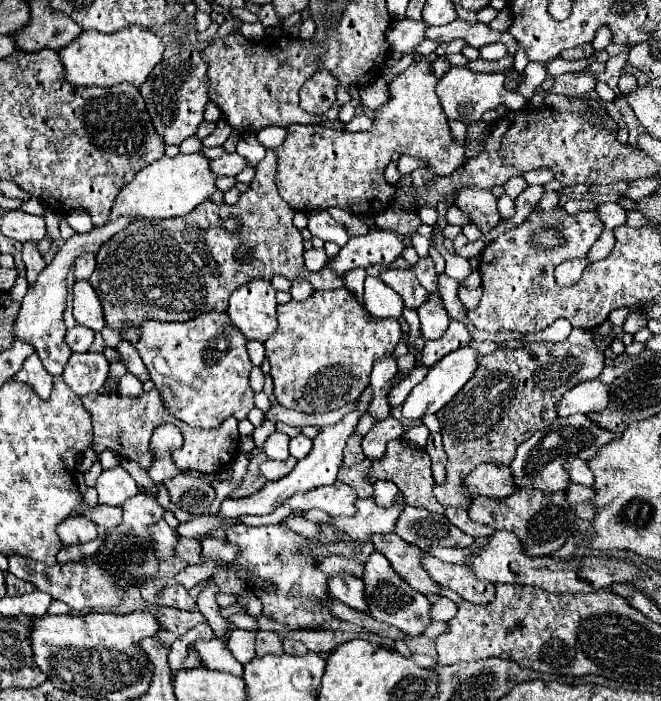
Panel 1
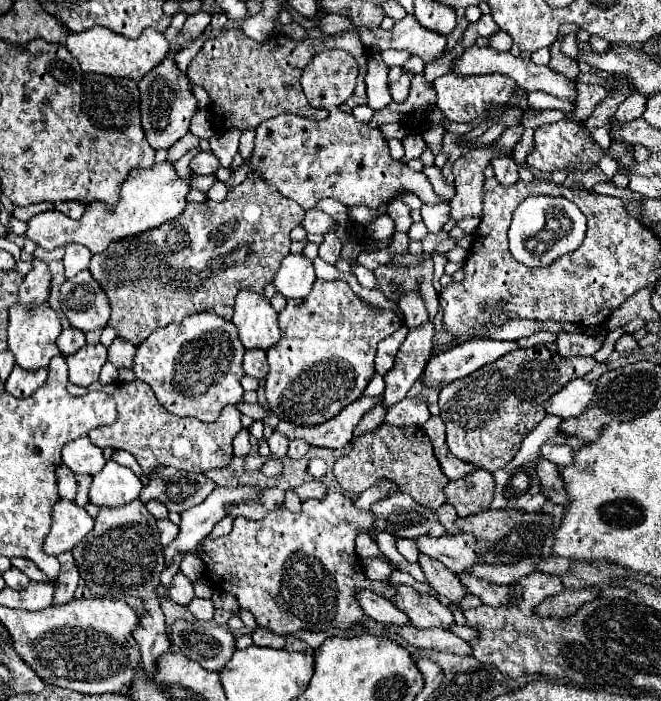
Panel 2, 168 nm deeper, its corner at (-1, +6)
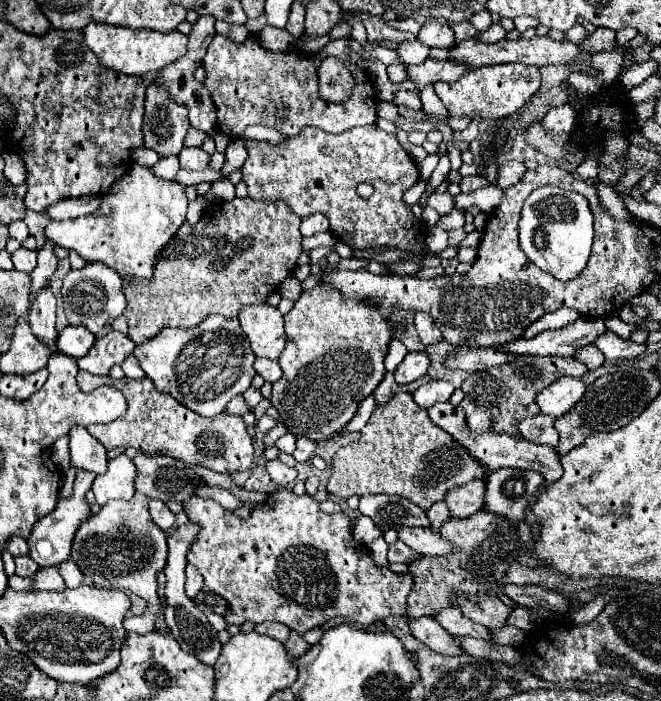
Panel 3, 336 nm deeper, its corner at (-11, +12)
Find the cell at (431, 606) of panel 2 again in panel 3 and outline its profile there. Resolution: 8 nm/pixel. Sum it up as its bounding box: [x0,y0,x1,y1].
[436,606,490,640]

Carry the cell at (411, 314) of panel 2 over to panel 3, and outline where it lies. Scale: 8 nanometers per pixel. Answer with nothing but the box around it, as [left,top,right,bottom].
[414,312,442,346]

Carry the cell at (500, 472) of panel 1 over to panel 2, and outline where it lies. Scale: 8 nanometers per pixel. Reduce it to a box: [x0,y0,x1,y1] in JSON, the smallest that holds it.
[444,470,494,518]

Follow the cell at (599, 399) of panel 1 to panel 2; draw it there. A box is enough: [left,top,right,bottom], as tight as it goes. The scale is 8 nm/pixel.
[542,380,594,420]

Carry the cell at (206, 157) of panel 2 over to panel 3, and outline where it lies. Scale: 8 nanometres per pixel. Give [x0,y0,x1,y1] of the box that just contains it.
[180,148,210,170]

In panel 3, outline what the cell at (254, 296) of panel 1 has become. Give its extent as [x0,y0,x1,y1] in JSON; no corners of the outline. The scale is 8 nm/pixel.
[238,304,286,360]

